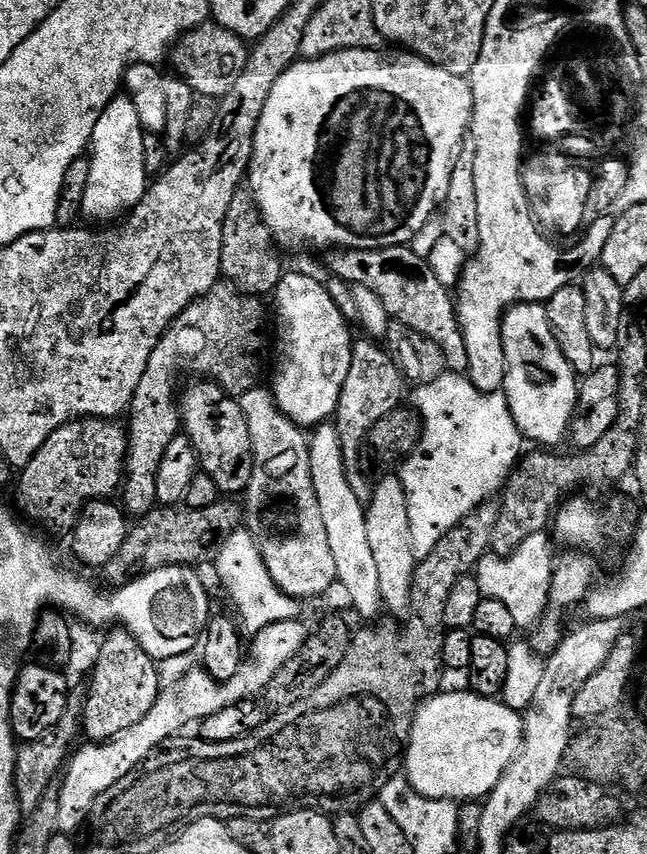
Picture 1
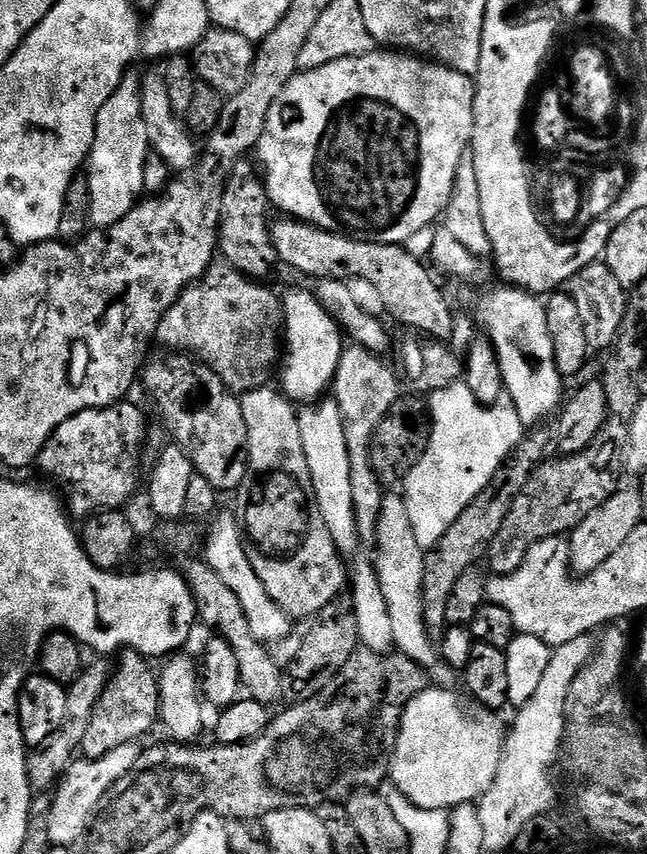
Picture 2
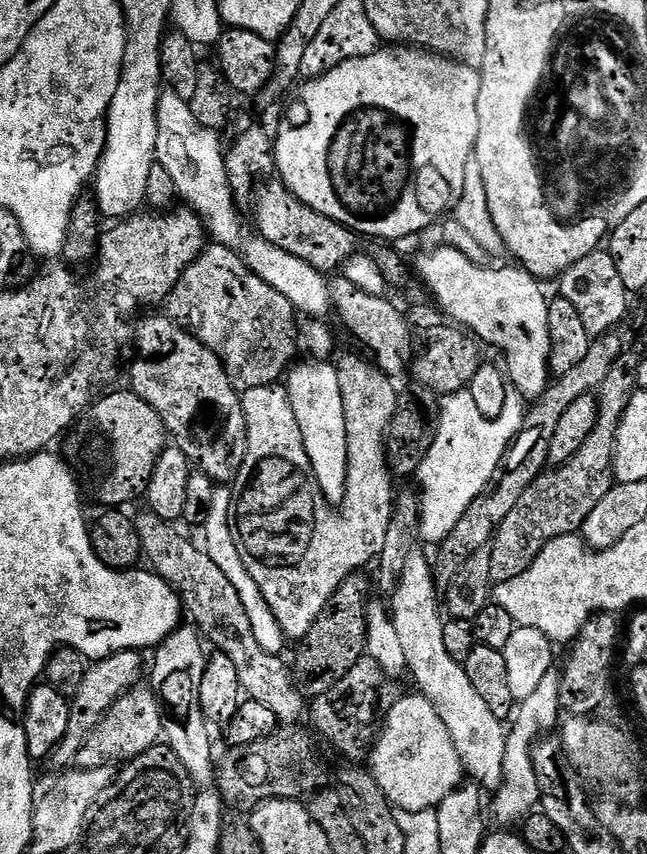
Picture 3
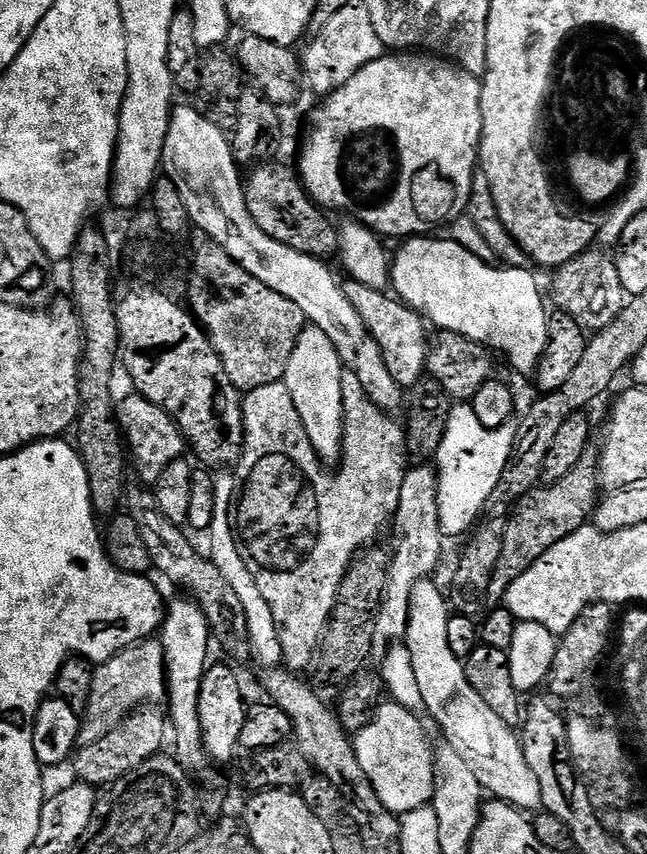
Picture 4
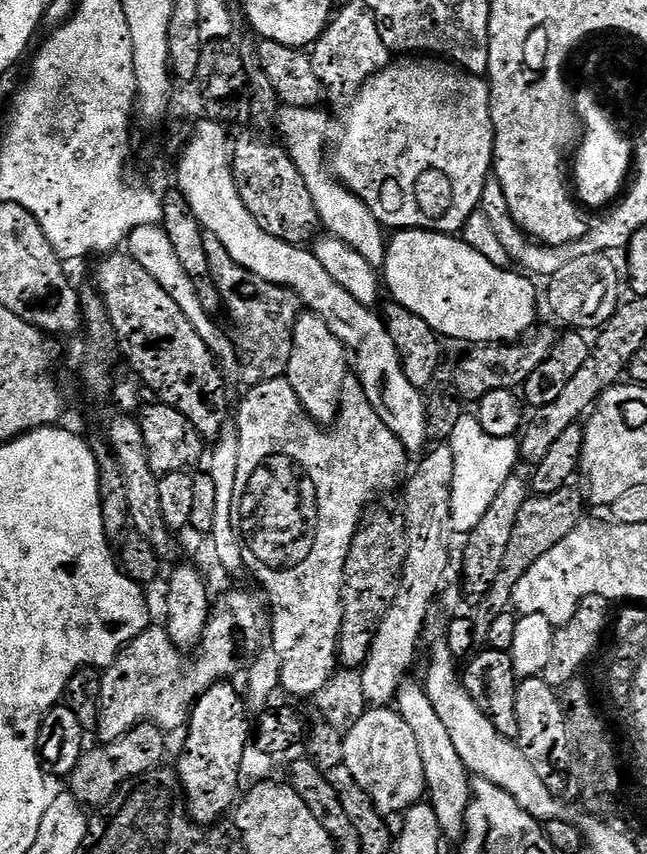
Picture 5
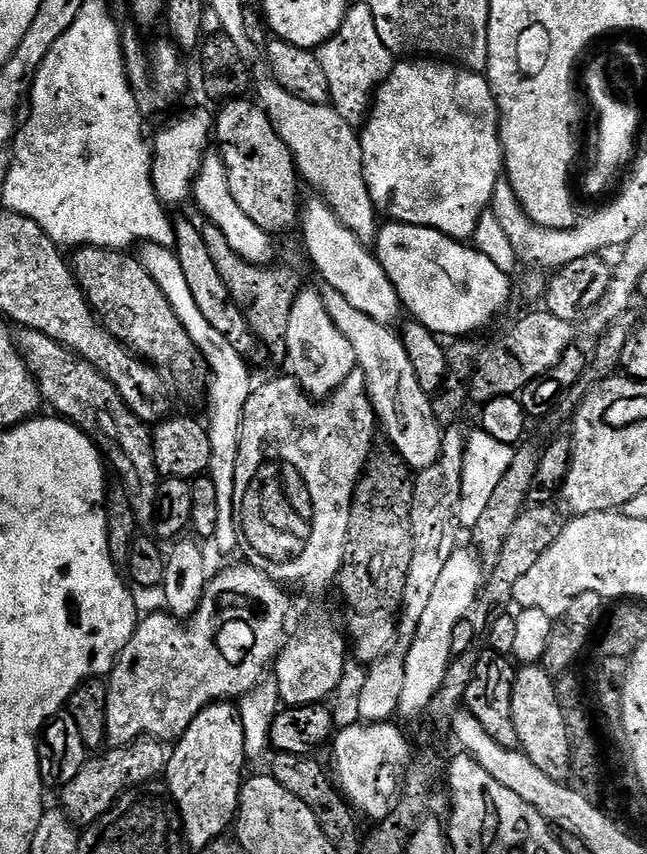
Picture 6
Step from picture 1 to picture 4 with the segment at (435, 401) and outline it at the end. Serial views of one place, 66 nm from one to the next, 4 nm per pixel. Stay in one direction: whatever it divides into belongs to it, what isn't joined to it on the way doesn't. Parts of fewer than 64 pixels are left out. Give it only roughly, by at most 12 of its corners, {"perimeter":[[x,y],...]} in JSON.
{"perimeter":[[453,407],[440,449],[438,518],[467,533],[512,459],[518,428]]}

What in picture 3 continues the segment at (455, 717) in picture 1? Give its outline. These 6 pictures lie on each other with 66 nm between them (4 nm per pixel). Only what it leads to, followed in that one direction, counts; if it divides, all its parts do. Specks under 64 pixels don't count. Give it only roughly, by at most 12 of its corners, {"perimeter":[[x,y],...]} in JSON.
{"perimeter":[[422,694],[387,709],[368,762],[402,812],[435,810],[466,780]]}

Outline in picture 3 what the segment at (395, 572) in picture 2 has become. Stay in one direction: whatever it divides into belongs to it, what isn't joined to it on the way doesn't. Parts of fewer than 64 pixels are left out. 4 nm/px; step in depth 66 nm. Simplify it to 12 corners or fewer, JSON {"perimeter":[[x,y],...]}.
{"perimeter":[[405,555],[390,615],[408,672],[477,785],[504,783],[506,728],[442,642],[433,565]]}

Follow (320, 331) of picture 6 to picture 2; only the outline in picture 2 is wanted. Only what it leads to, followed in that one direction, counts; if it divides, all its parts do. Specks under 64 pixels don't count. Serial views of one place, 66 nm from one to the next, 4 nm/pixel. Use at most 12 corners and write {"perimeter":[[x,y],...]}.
{"perimeter":[[335,399],[299,413],[314,498],[336,549],[362,548],[352,449]]}

